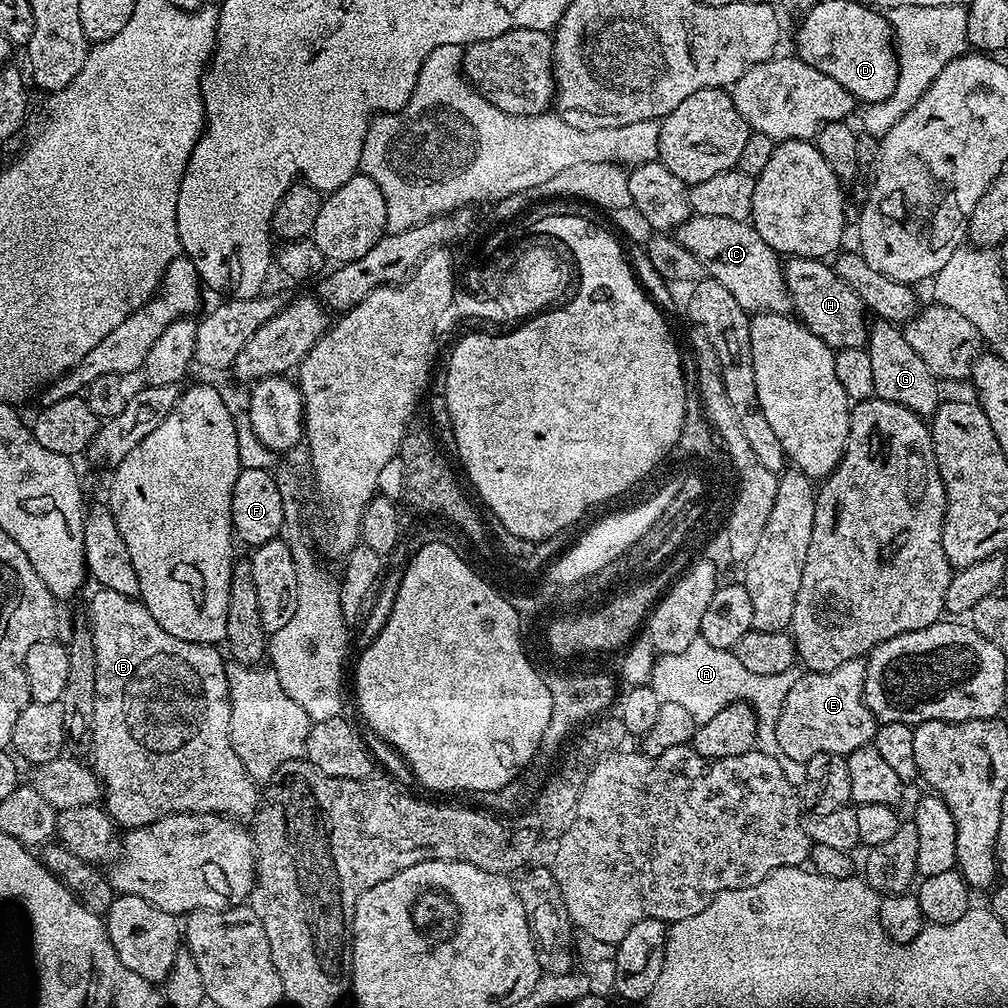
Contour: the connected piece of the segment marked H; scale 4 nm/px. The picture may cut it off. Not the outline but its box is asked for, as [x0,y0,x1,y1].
[784,256,870,350]

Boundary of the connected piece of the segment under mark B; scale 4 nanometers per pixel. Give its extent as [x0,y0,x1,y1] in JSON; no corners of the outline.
[86,587,258,830]

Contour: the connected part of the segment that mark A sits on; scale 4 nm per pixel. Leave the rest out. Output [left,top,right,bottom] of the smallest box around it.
[650,638,806,790]

